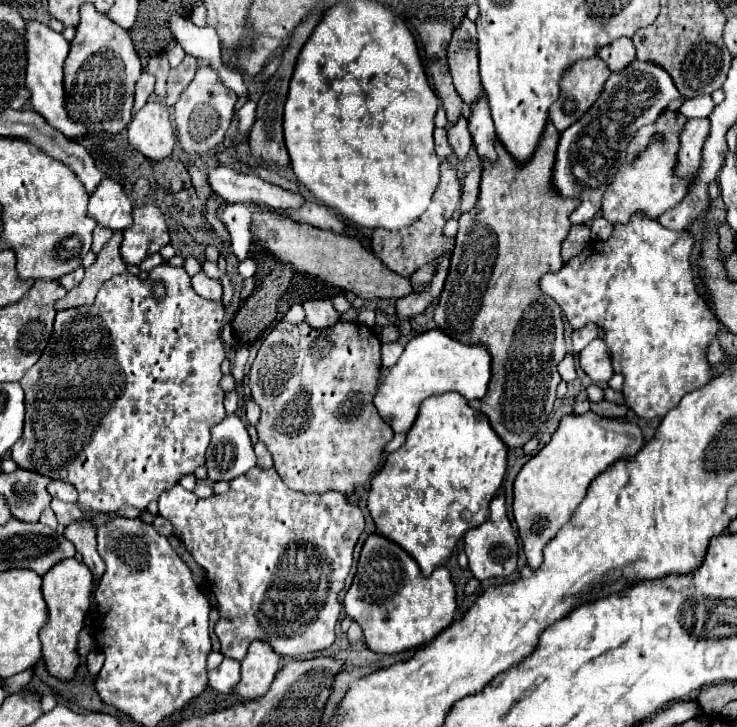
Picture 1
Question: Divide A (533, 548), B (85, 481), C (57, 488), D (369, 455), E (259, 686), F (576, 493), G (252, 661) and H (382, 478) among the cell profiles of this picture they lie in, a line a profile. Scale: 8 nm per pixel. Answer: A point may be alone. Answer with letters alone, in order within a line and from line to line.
A F
B
C
D
E G
H

